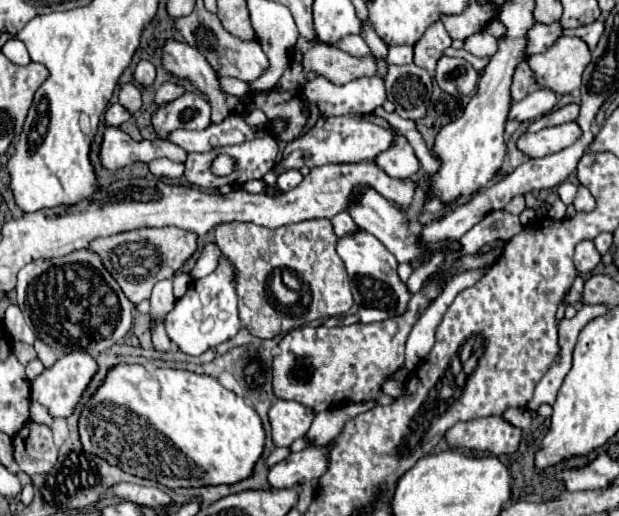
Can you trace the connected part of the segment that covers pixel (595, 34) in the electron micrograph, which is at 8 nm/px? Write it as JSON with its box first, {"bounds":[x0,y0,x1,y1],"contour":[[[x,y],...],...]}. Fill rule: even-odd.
{"bounds":[563,21,603,49],"contour":[[[595,21],[591,25],[583,25],[583,27],[577,27],[577,29],[565,29],[563,35],[575,35],[575,37],[583,39],[589,45],[589,49],[595,49],[599,37],[603,35],[603,23]]]}

